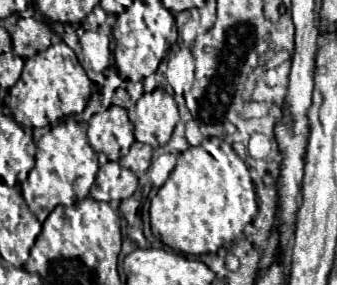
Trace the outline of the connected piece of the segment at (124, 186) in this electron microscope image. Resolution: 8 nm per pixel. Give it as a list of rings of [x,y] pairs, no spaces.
[[[107,162],[99,168],[97,180],[91,186],[91,198],[95,200],[125,200],[138,188],[138,179],[131,170],[121,168],[117,162]]]

